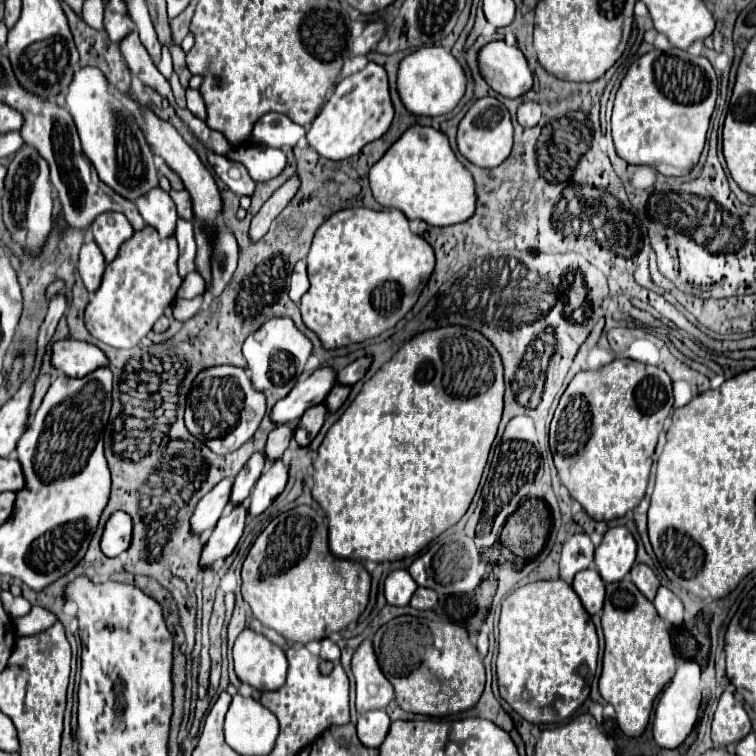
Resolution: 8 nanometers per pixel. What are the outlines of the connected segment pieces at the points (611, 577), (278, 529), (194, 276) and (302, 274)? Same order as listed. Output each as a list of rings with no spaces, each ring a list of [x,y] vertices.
[[[611,527],[595,549],[595,567],[605,583],[621,581],[635,563],[637,543],[627,527]]]
[[[307,505],[277,515],[265,527],[243,563],[241,577],[241,593],[253,617],[299,645],[321,641],[357,621],[371,587],[371,575],[361,563],[337,559],[329,551],[325,517]]]
[[[193,271],[183,280],[183,283],[177,293],[177,297],[181,299],[193,299],[197,295],[203,294],[204,291],[204,280],[196,271]]]
[[[297,261],[293,273],[291,273],[291,283],[289,283],[289,297],[293,301],[299,301],[303,293],[309,289],[309,277],[307,277],[307,263]]]

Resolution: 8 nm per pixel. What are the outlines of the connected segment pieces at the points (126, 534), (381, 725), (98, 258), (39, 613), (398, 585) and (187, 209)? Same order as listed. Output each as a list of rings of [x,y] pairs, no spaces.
[[[115,511],[105,525],[101,551],[107,557],[117,557],[129,549],[131,537],[133,537],[133,519],[125,511]]]
[[[367,711],[357,721],[357,735],[365,747],[379,747],[389,731],[391,719],[385,711]]]
[[[87,241],[81,247],[77,271],[79,271],[85,287],[89,289],[89,293],[95,293],[97,287],[99,287],[99,283],[101,283],[103,271],[105,271],[105,259],[103,259],[103,253],[97,247],[95,241]]]
[[[33,607],[29,615],[15,621],[15,629],[17,629],[17,635],[31,635],[31,633],[41,633],[49,629],[49,625],[53,625],[55,621],[57,617],[51,611],[43,607]]]
[[[397,569],[385,579],[385,597],[389,605],[409,605],[409,599],[415,589],[417,583],[405,569]]]
[[[183,189],[183,191],[171,191],[169,195],[171,195],[171,199],[173,199],[175,205],[177,205],[179,217],[183,217],[183,219],[187,219],[187,221],[193,221],[193,203],[191,203],[189,191],[187,191],[187,189]]]

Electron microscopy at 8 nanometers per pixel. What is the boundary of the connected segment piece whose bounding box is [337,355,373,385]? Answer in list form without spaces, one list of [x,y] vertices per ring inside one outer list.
[[[363,355],[363,357],[355,359],[355,361],[349,363],[345,369],[339,371],[337,383],[343,383],[343,385],[355,385],[359,379],[363,379],[363,375],[365,375],[367,369],[371,367],[371,363],[373,363],[373,357],[371,357],[371,355]]]

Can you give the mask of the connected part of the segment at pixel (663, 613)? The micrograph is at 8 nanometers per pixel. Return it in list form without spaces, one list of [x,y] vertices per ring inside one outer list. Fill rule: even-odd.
[[[659,587],[657,597],[653,599],[653,605],[659,613],[659,617],[669,625],[681,625],[683,623],[683,603],[681,599],[671,593],[667,587]]]

